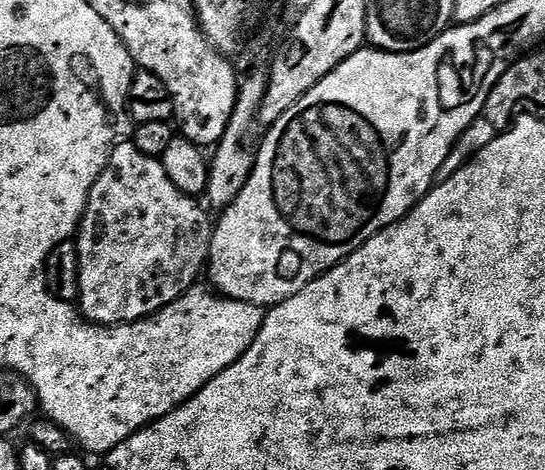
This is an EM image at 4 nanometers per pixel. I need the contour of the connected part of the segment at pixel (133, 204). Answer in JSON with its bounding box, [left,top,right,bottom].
[76,142,214,326]

